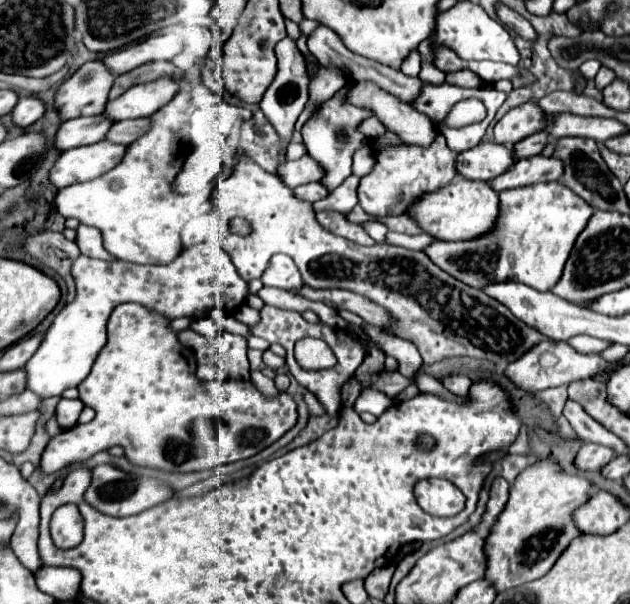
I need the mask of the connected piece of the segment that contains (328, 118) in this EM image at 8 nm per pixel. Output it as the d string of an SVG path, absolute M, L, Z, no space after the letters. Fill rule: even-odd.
M349 80L331 100L327 100L321 110L311 116L305 126L301 128L303 134L303 142L309 150L309 154L313 154L313 158L317 158L317 162L321 162L321 166L325 166L325 178L321 182L325 182L325 186L329 186L329 190L333 190L335 186L339 186L349 174L351 174L351 162L353 162L353 154L363 148L367 144L367 136L361 134L357 128L365 118L371 118L373 112L369 108L359 108L355 104L347 102L347 94L353 88L353 80Z

